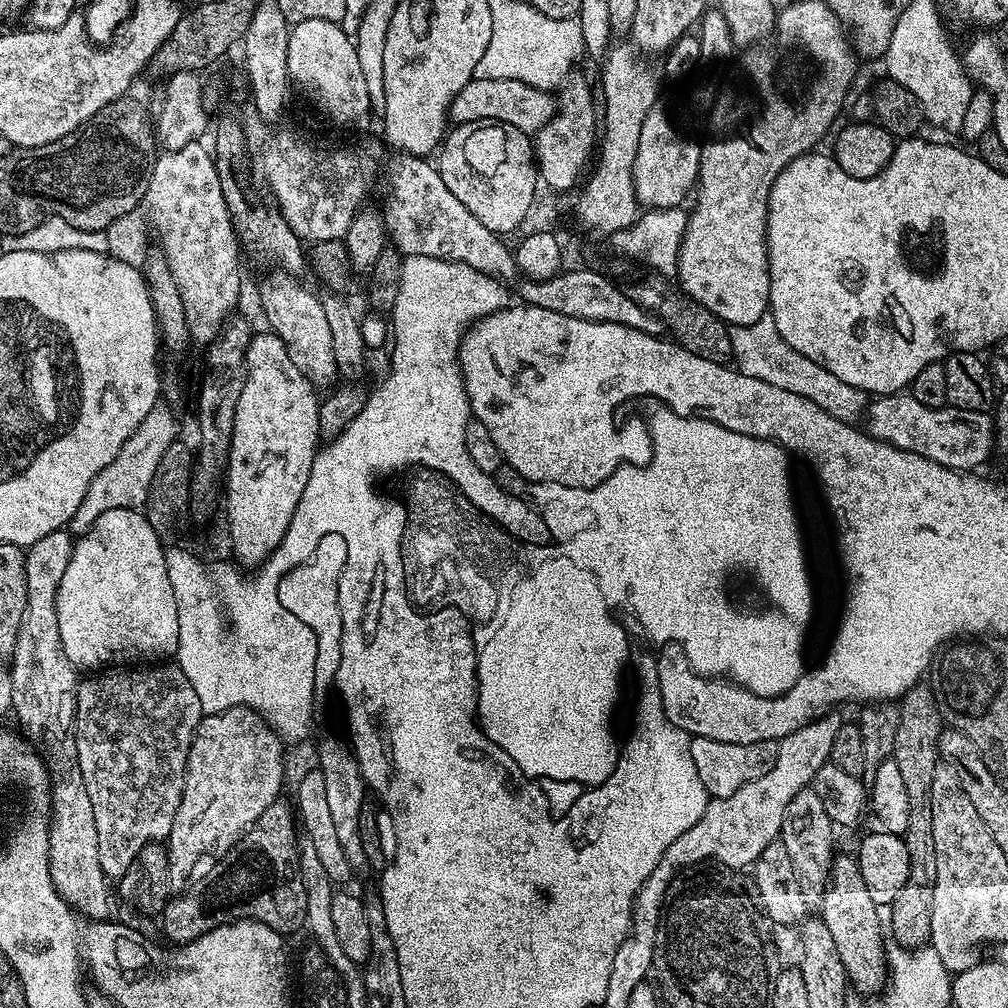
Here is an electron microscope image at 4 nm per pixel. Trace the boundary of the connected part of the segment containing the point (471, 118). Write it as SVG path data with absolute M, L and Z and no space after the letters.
M473 78L466 86L462 86L462 90L458 90L448 108L448 115L456 124L497 120L523 132L535 134L552 121L556 110L557 105L551 91L510 78Z

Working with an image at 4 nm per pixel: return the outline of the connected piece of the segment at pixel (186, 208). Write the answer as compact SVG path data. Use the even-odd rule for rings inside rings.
M197 142L187 144L181 148L173 148L164 150L156 157L156 163L152 166L152 177L148 183L148 195L146 197L146 208L148 204L148 216L152 219L152 224L156 227L156 232L160 235L160 244L164 247L162 258L170 266L170 270L174 276L174 282L178 286L178 294L182 294L182 302L186 310L186 318L188 319L188 334L193 341L205 340L211 342L224 331L230 314L236 308L236 303L240 300L240 251L242 246L238 241L238 237L233 229L232 222L228 218L228 207L222 198L222 182L218 182L218 174L216 173L216 161L213 153L203 148L203 143Z

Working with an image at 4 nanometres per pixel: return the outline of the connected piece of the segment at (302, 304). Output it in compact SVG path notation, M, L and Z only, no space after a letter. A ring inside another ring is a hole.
M276 274L264 284L260 292L260 304L264 307L267 326L287 346L290 358L302 370L302 374L317 390L331 389L337 383L338 373L334 360L333 339L330 336L329 321L323 309L324 301L308 288L299 284L292 274Z

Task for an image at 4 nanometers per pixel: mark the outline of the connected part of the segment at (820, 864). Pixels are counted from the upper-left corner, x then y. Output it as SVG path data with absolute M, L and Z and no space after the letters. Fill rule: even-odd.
M810 786L799 791L786 806L778 840L786 848L786 854L789 855L790 864L794 874L797 875L803 898L810 904L819 903L824 895L832 861L836 857L834 831L836 830L832 820L823 809L822 798L818 797L817 792Z

